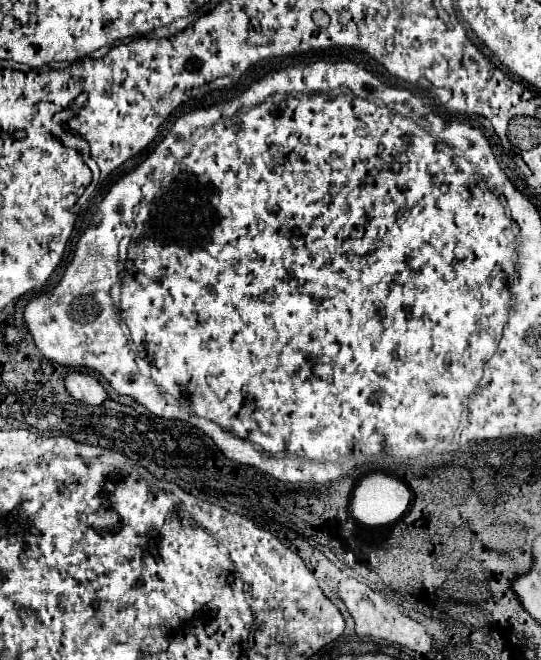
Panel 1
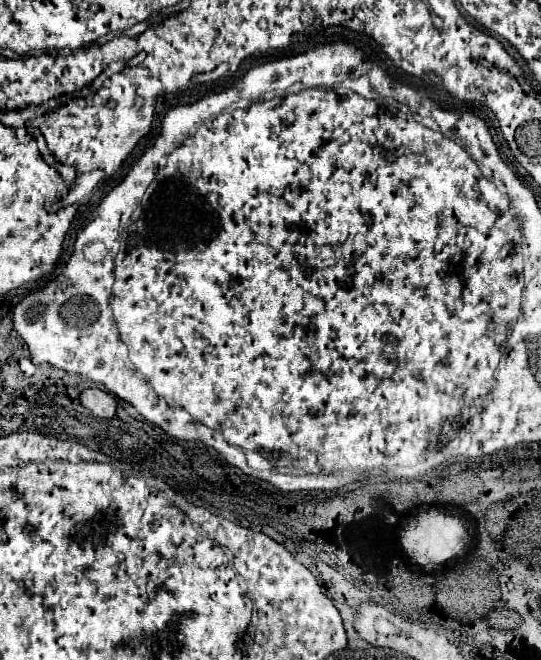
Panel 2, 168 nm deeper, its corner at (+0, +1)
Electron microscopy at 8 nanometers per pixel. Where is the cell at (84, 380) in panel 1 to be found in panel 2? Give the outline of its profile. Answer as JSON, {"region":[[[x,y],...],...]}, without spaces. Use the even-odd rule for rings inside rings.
{"region":[[[87,388],[81,394],[81,404],[93,412],[93,416],[99,418],[113,418],[115,410],[117,410],[117,400],[115,396],[111,396],[109,392],[103,392],[99,388]]]}

